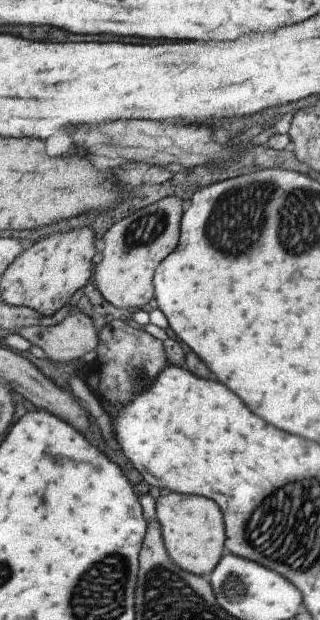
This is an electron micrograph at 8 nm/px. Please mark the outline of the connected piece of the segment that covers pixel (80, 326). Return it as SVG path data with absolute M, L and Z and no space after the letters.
M83 313L69 315L56 326L18 328L20 336L41 348L53 362L76 362L98 345L93 321Z

